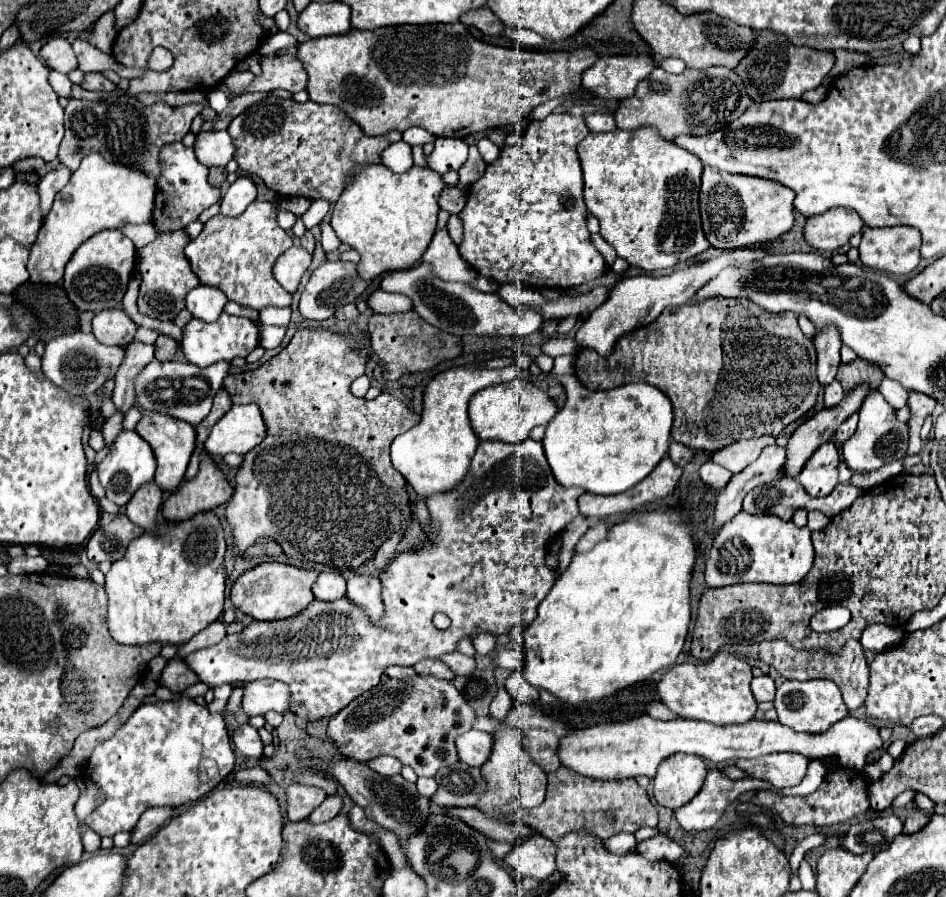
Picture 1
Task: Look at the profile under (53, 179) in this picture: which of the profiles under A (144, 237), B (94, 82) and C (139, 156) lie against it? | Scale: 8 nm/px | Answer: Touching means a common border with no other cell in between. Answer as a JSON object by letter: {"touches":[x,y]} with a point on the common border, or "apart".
{"A":"apart","B":"apart","C":{"touches":[65,165]}}

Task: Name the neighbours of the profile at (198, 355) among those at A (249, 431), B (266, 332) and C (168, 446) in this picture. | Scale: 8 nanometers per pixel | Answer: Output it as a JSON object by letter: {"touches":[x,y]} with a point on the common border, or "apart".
{"A":"apart","B":{"touches":[257,333]},"C":"apart"}

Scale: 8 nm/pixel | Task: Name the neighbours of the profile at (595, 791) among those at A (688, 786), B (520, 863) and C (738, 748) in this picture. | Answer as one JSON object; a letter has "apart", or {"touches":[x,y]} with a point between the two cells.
{"A":{"touches":[652,798]},"B":{"touches":[547,838]},"C":{"touches":[595,777]}}

